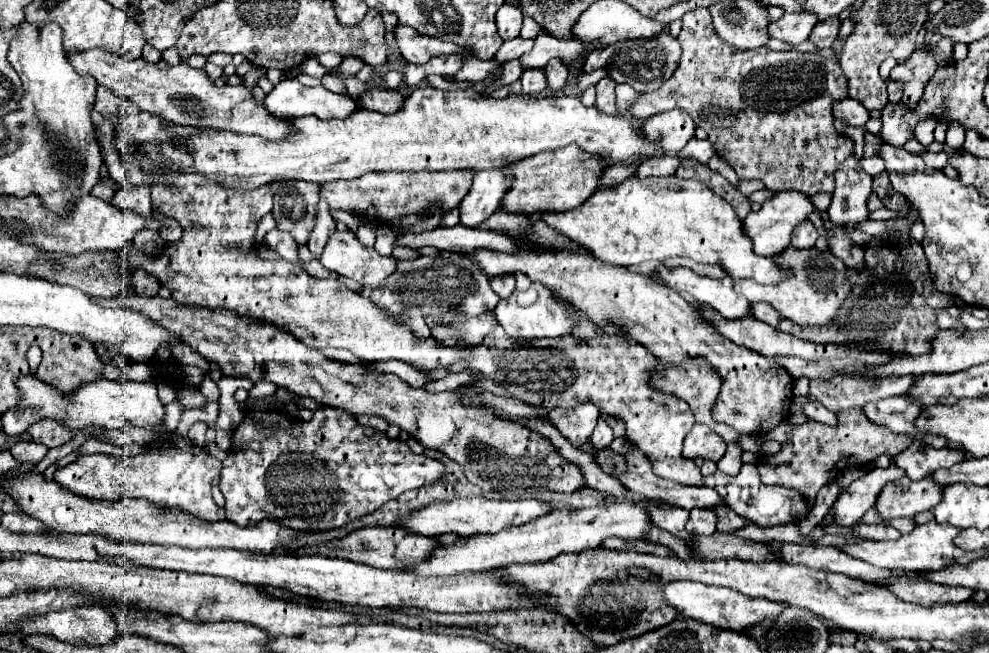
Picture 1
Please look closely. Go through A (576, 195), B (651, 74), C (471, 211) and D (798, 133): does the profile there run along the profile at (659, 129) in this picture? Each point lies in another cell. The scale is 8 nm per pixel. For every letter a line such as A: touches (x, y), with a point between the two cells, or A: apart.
A: apart
B: apart
C: apart
D: touches (673, 109)

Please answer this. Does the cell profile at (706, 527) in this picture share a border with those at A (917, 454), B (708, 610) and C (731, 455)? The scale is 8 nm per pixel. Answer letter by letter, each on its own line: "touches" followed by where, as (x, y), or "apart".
A: apart
B: apart
C: apart

